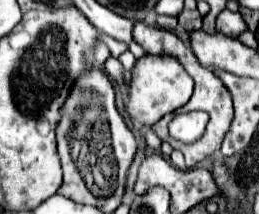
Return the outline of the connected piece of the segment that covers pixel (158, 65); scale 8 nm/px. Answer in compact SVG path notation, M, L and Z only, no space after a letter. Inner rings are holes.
M145 54L137 60L137 66L133 68L133 82L129 86L129 100L127 100L127 112L135 120L135 124L141 126L153 126L159 122L165 114L175 112L177 108L185 106L193 94L193 82L187 70L179 64L175 56L163 56L163 54Z

